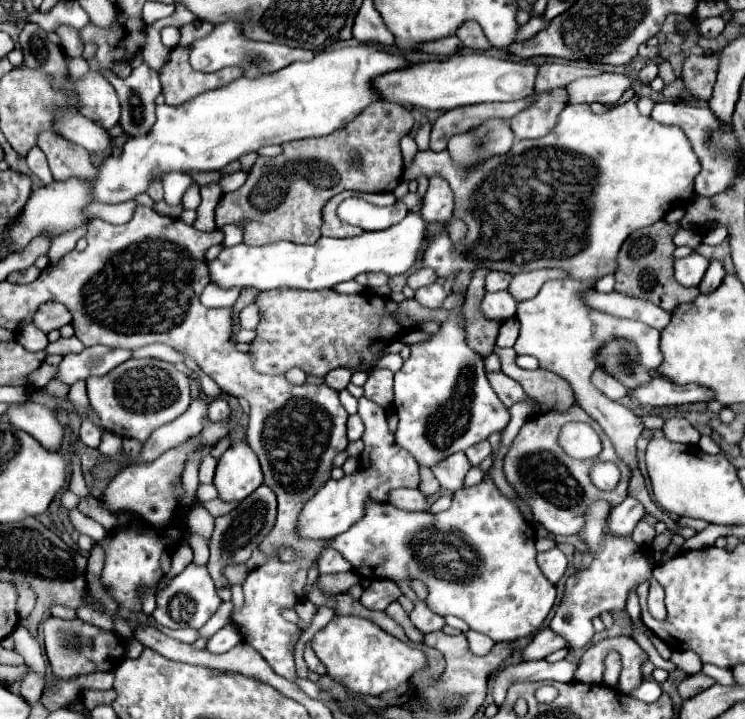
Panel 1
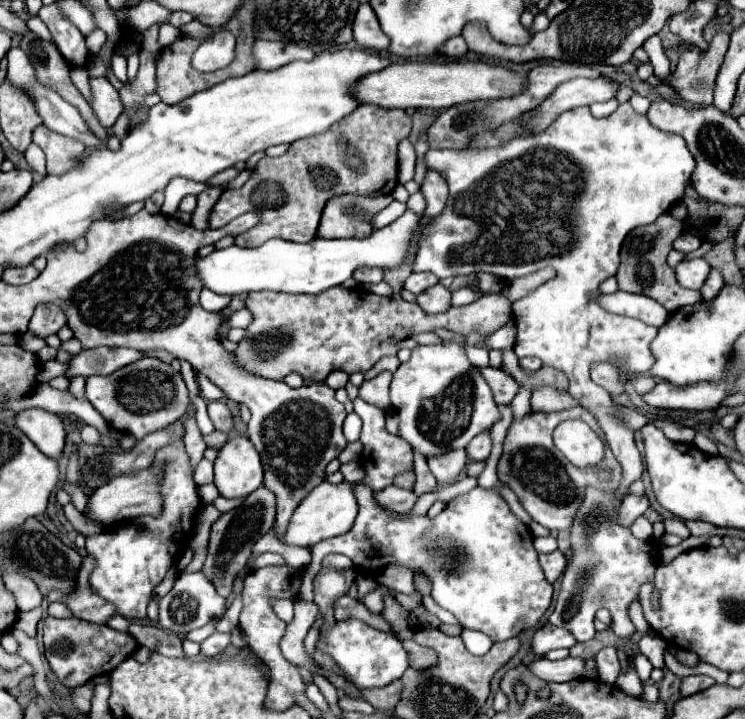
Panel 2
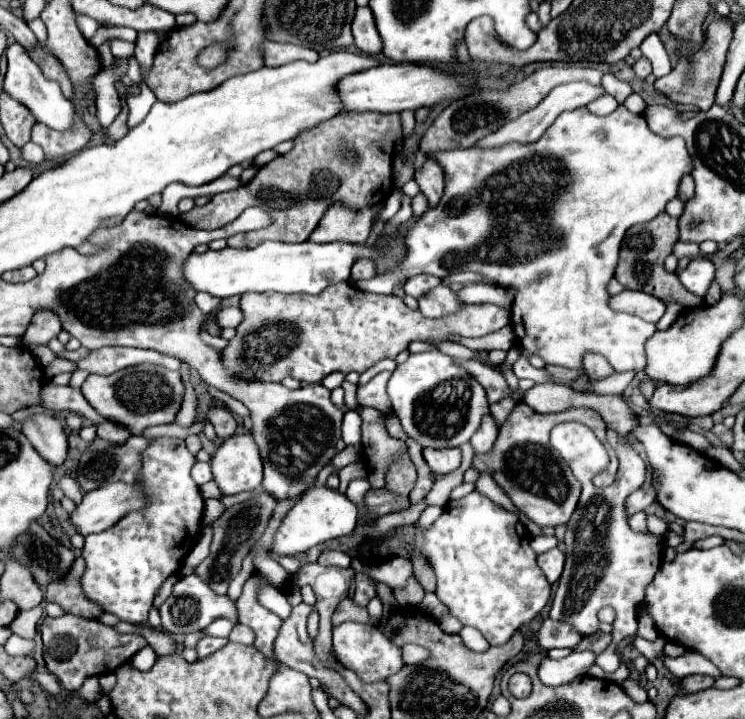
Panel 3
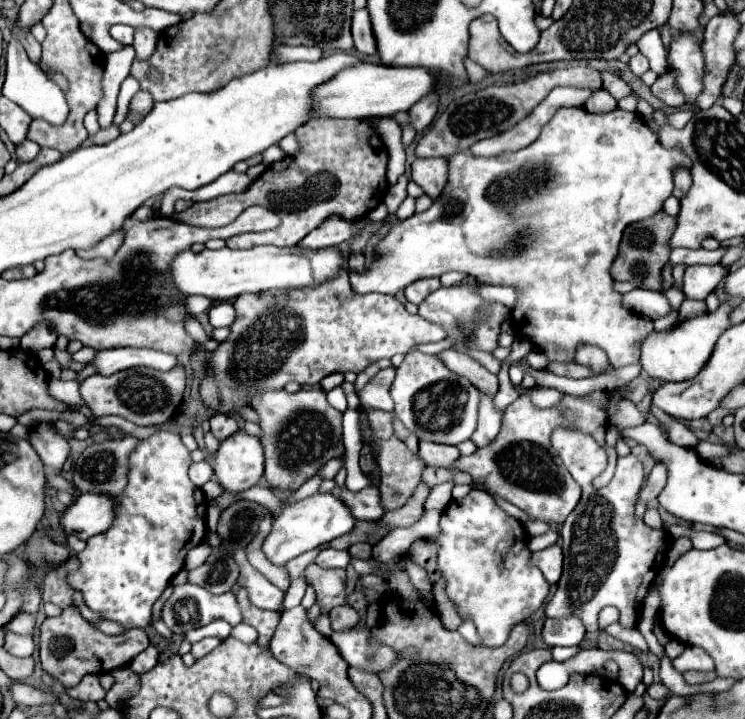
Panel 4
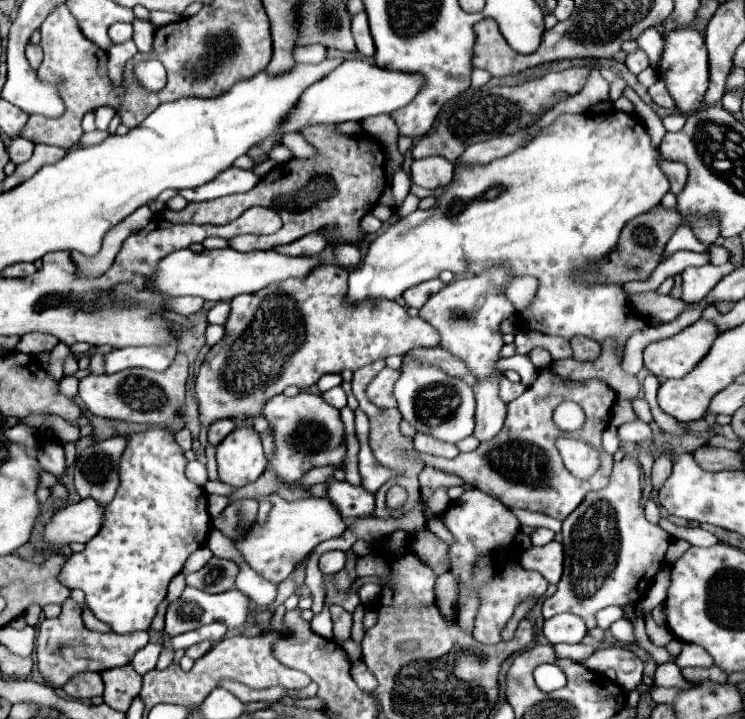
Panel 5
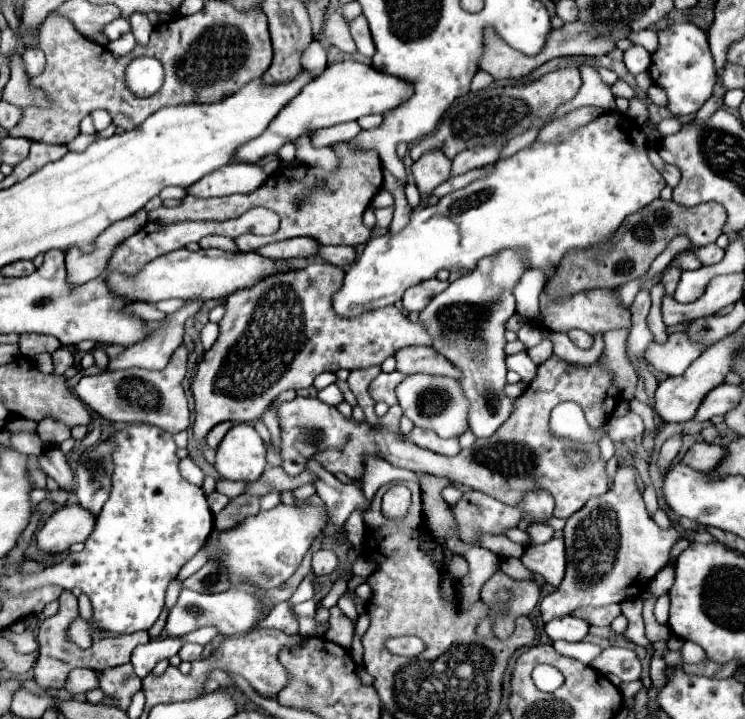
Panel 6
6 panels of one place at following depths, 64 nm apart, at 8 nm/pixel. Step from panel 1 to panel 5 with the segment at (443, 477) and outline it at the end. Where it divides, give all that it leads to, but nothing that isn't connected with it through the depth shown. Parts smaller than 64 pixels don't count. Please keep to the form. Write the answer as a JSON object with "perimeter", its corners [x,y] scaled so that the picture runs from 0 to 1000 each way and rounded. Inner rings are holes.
{"perimeter":[[[558,601],[558,606],[556,606],[556,623],[561,629],[593,634],[593,637],[609,637],[609,634],[617,631],[617,626],[609,618],[585,612],[583,606],[569,606],[569,601]]]}

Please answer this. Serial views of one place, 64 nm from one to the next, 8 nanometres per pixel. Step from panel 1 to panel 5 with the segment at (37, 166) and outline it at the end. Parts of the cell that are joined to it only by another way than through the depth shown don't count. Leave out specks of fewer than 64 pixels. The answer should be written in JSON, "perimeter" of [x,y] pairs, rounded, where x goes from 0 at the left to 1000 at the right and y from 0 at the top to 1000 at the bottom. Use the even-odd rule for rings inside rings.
{"perimeter":[[[24,189],[21,195],[13,195],[13,203],[11,203],[11,220],[13,225],[19,225],[21,231],[35,225],[40,217],[43,217],[43,209],[46,209],[46,197]]]}

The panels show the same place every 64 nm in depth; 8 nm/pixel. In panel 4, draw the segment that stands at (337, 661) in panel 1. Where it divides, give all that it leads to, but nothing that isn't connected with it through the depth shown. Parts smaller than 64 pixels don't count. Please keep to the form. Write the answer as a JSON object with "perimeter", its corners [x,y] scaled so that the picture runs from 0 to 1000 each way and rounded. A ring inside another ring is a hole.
{"perimeter":[[[470,873],[464,879],[448,879],[443,885],[467,926],[478,926],[494,935],[513,935],[529,924],[529,904],[507,896],[497,896],[494,873]]]}

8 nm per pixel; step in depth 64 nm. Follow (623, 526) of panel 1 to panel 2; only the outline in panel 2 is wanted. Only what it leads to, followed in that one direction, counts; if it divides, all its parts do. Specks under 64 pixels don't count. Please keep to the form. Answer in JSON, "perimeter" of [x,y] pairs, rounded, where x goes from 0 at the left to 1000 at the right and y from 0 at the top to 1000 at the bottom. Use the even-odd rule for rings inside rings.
{"perimeter":[[[843,687],[835,701],[838,704],[832,704],[832,709],[830,709],[830,726],[835,732],[846,732],[848,723],[854,723],[859,715],[867,712],[867,707],[872,704],[872,695],[870,695],[870,690]]]}

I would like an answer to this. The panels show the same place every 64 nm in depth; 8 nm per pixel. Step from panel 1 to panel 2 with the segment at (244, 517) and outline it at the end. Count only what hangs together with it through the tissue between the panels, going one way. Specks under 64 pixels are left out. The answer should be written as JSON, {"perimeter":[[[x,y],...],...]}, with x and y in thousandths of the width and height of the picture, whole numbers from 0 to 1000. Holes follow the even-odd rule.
{"perimeter":[[[349,676],[344,684],[330,690],[325,704],[319,704],[309,712],[301,712],[285,729],[282,754],[279,754],[279,773],[271,787],[271,796],[274,796],[274,801],[279,801],[279,807],[287,812],[287,818],[295,829],[303,832],[309,826],[311,809],[314,809],[317,798],[328,790],[328,784],[338,768],[338,759],[344,757],[344,751],[349,745],[354,745],[365,734],[368,720],[370,720],[370,693],[365,690],[362,682]]]}

